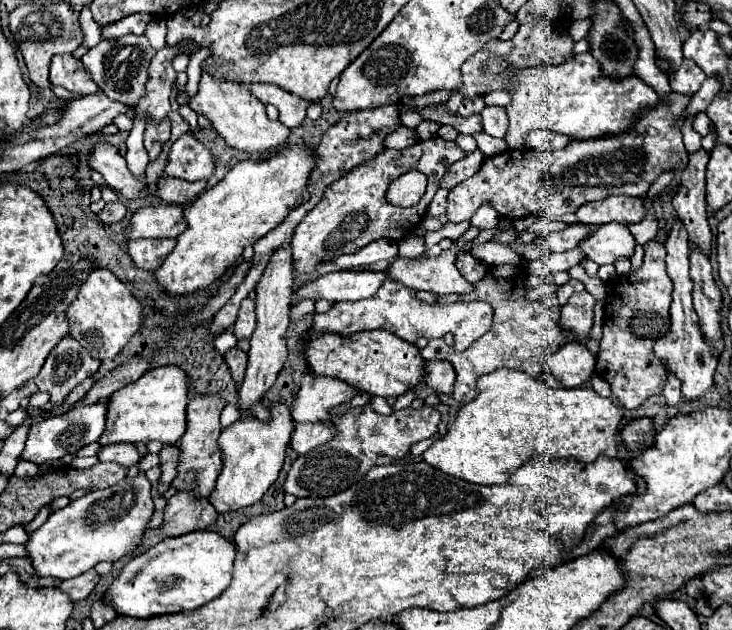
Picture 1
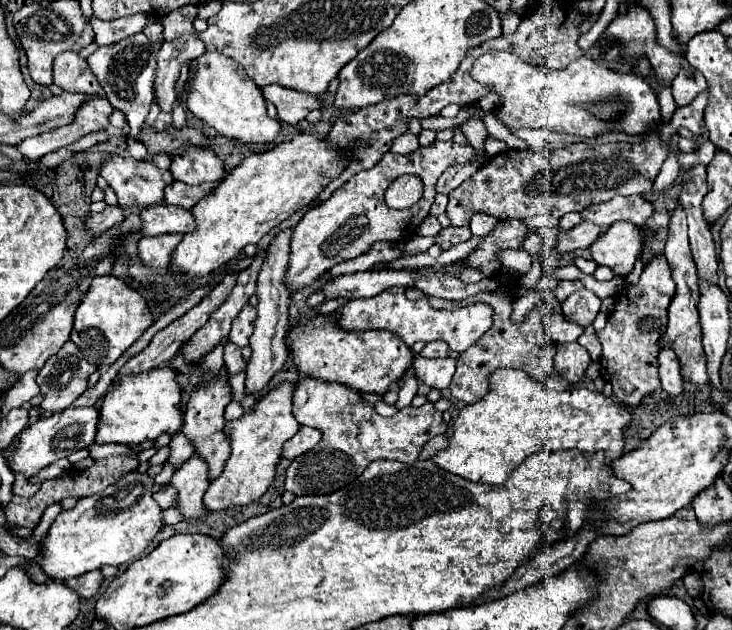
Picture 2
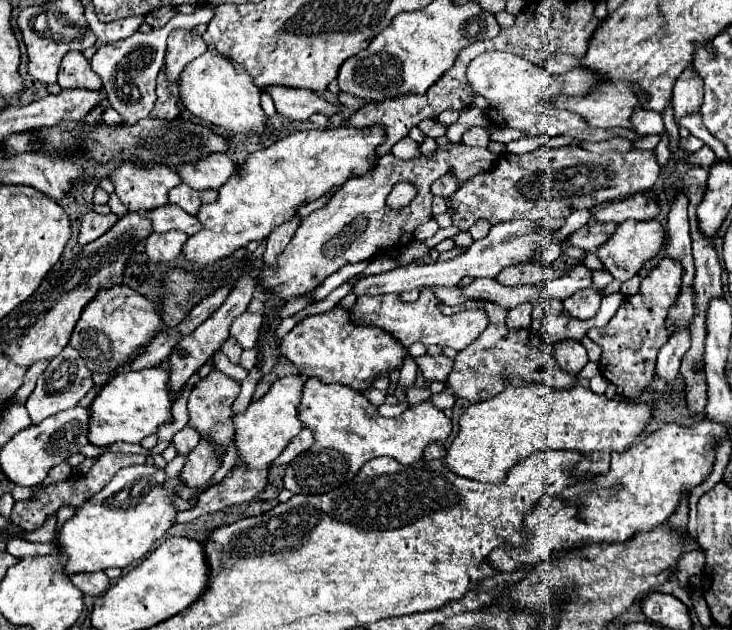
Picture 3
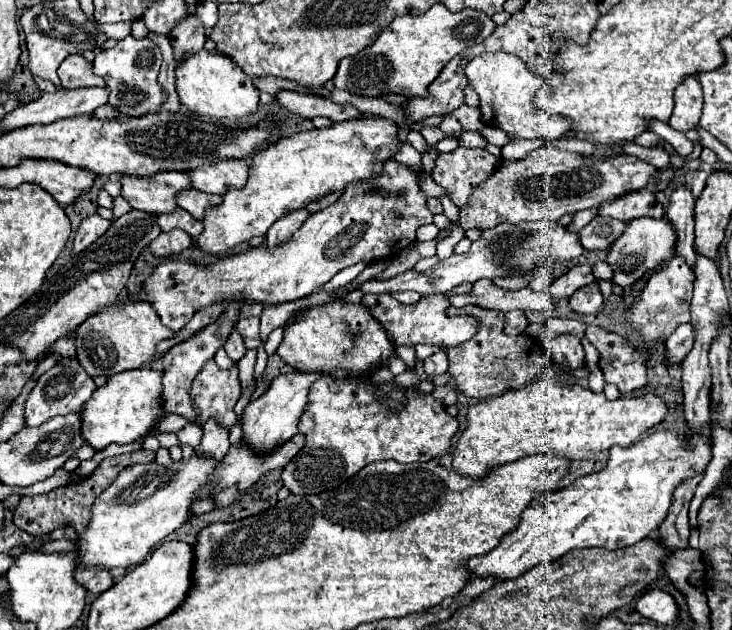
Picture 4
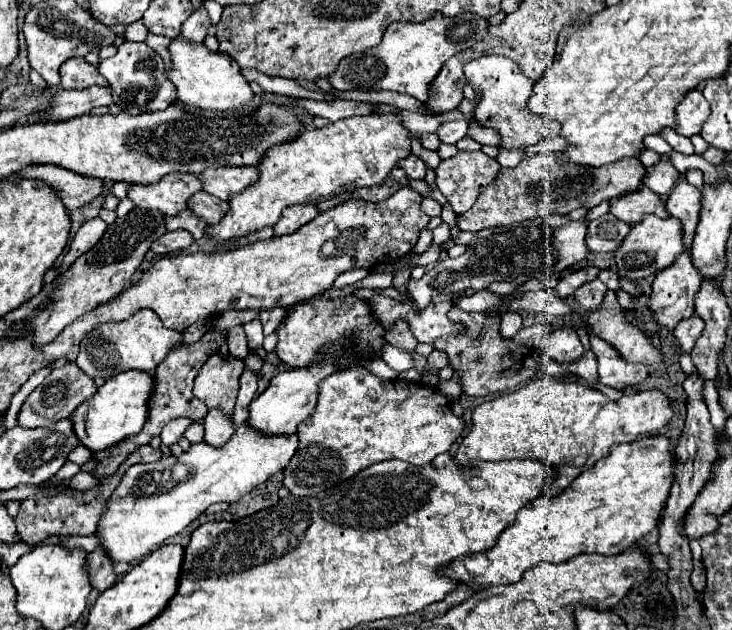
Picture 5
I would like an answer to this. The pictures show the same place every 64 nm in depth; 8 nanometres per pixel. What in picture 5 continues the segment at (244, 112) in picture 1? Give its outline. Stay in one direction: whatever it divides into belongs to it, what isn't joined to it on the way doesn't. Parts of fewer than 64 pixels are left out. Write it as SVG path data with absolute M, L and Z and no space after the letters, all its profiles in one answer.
M172 40L168 46L172 54L174 68L170 72L172 84L176 84L178 100L186 106L194 106L200 110L212 110L212 112L228 112L228 110L240 110L248 102L252 102L254 92L250 88L250 82L242 76L240 66L222 52L210 52L204 44L190 44L186 40Z

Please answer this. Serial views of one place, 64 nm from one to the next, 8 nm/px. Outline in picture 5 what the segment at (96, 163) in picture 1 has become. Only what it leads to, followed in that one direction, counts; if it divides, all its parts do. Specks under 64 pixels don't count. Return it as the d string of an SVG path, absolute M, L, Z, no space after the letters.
M168 174L156 184L130 184L128 198L136 204L136 208L160 210L168 216L174 216L184 210L188 198L200 190L202 182L198 176Z

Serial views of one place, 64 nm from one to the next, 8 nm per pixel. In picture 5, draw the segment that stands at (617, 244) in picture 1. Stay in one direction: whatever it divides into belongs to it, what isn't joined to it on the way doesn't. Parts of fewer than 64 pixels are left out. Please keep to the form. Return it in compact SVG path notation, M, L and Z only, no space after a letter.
M644 216L642 222L630 226L628 236L624 238L624 244L616 248L614 260L616 260L616 272L620 280L638 282L650 274L656 274L670 266L678 254L684 252L682 244L682 228L676 218L656 218L656 216Z

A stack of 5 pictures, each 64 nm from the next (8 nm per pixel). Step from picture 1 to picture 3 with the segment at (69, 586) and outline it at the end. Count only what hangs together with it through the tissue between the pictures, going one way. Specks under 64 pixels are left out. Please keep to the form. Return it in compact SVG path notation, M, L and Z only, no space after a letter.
M92 572L92 574L76 574L70 578L70 582L82 592L82 594L88 594L88 596L98 596L102 594L108 586L110 586L110 580L104 572Z

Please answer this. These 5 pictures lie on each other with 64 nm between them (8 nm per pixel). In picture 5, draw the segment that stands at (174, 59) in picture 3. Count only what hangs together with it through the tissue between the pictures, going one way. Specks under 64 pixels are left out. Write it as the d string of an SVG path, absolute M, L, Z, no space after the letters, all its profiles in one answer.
M198 8L198 10L194 10L194 14L182 24L182 30L180 30L178 38L190 40L190 42L204 42L208 24L210 24L210 20L208 20L208 16L206 16L206 10L204 10L204 8Z

